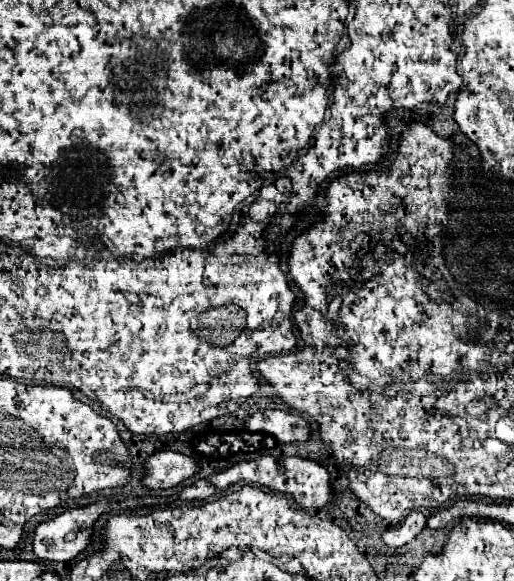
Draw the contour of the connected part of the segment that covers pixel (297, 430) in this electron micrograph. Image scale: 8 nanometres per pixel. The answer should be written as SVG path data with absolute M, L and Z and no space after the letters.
M286 411L254 413L248 419L246 429L256 431L256 433L274 435L280 443L302 443L302 441L310 439L308 419L304 419L296 413L286 413Z

